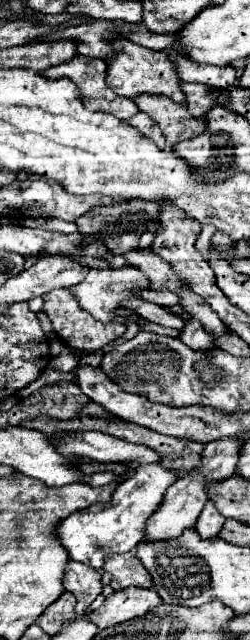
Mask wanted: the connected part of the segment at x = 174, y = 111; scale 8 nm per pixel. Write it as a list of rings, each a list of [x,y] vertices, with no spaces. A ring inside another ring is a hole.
[[[135,97],[135,103],[141,111],[153,117],[153,121],[157,121],[165,135],[167,147],[205,133],[207,123],[193,117],[185,105],[173,105],[171,101],[165,101],[165,97]]]

